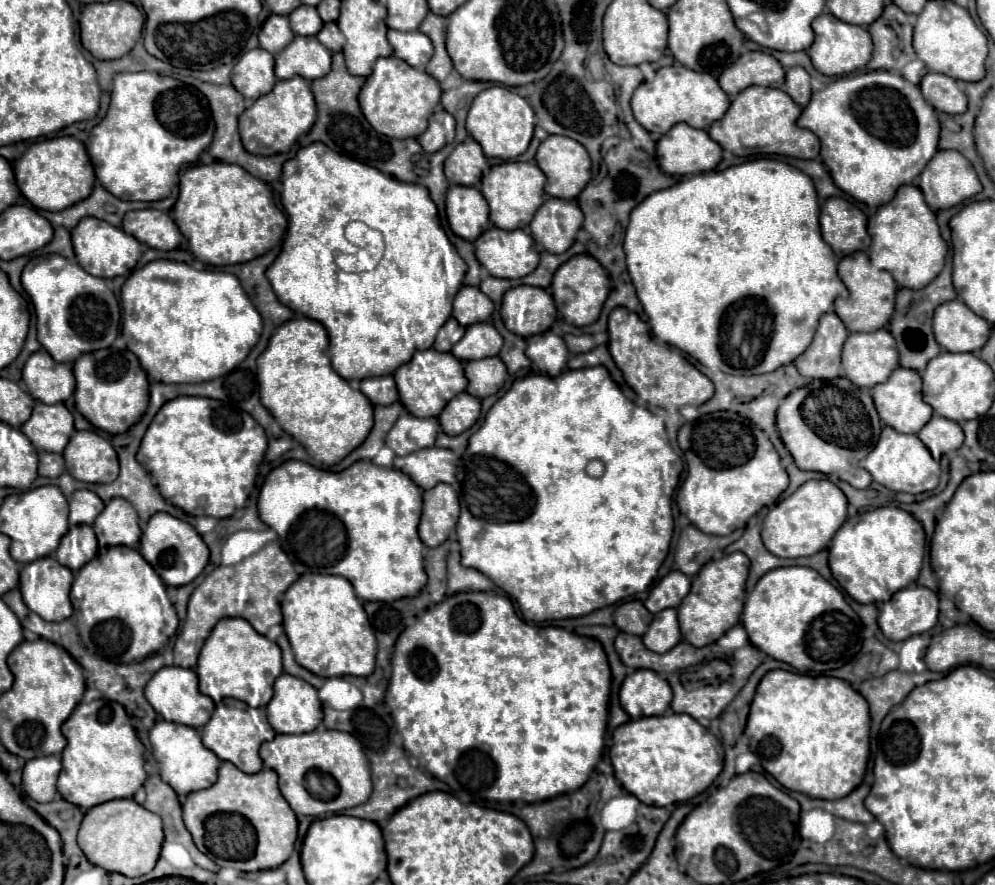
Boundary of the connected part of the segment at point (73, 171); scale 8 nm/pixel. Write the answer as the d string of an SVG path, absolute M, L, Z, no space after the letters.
M54 137L36 141L14 163L16 183L22 195L38 209L62 211L80 199L86 199L94 187L94 167L88 159L86 147L74 137Z

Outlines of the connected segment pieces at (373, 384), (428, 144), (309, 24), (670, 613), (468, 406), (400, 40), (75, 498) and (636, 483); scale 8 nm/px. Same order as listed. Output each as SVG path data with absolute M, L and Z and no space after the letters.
M392 375L362 379L360 391L372 401L372 405L392 405L398 401L398 389Z
M436 111L428 123L428 129L418 137L422 149L426 153L436 153L446 145L446 133L442 125L442 111Z
M300 5L296 11L292 11L292 15L288 15L288 19L296 35L316 35L324 25L316 7L310 5Z
M664 609L654 615L648 631L642 635L644 645L654 653L666 653L680 641L676 609Z
M460 393L456 395L440 413L440 425L442 431L448 435L460 435L466 429L470 429L480 417L480 399Z
M388 29L388 41L394 49L394 57L404 59L408 65L416 69L424 69L434 55L434 45L430 37L420 31L404 33L396 29Z
M90 489L74 491L70 495L68 503L70 503L70 515L68 515L70 525L82 525L82 523L92 525L94 519L98 517L98 513L104 509L102 499Z
M586 367L576 371L564 371L558 377L550 375L526 375L512 383L512 387L492 405L480 429L470 437L470 445L462 455L462 467L466 479L460 489L460 519L458 519L458 543L464 567L472 567L492 579L500 589L516 599L520 613L526 621L542 623L554 619L582 617L596 609L614 605L626 597L646 591L668 555L672 539L672 495L680 483L682 459L672 449L662 417L626 399L620 387L612 381L606 367Z

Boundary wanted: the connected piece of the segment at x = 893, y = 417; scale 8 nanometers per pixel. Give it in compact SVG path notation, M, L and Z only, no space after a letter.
M898 367L886 383L880 383L872 389L872 399L880 419L900 433L918 433L932 417L932 407L922 399L922 379L912 369Z

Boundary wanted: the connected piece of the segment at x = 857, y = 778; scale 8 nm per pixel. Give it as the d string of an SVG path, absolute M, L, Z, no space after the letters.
M774 669L756 689L744 735L762 767L786 789L816 799L842 799L862 783L866 773L869 705L842 679Z

